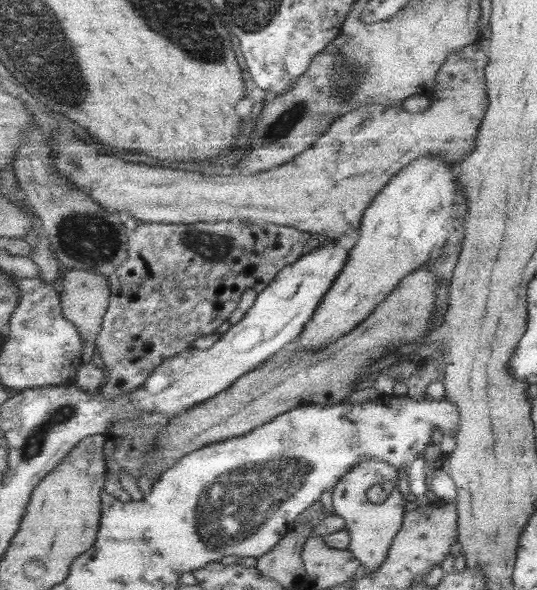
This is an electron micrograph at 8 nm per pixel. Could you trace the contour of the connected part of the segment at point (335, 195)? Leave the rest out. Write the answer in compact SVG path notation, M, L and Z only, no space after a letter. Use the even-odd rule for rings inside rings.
M475 42L470 46L465 46L462 50L456 51L451 54L441 66L439 77L437 79L438 86L442 89L442 92L437 88L437 94L432 95L432 104L427 111L411 113L401 106L385 106L381 104L369 104L358 108L349 108L344 111L337 119L333 121L332 125L328 127L328 130L319 141L317 141L304 153L297 155L297 158L293 159L293 162L283 164L268 170L265 172L255 173L254 175L247 175L246 173L216 173L215 177L205 177L199 173L189 173L189 171L177 171L177 169L161 169L161 167L147 167L147 165L137 165L137 163L127 163L123 159L115 159L115 157L109 157L109 155L97 155L97 147L91 147L91 145L83 145L75 135L69 135L69 133L63 133L59 131L55 137L55 151L53 151L51 157L53 157L53 165L57 168L59 174L67 178L67 182L71 183L71 186L75 190L81 190L85 194L89 194L95 202L101 204L107 211L119 211L130 213L133 217L137 218L141 223L163 223L163 224L193 224L198 222L204 223L218 223L227 222L239 217L243 222L248 223L273 223L276 225L285 225L287 227L295 227L303 232L309 232L310 234L319 234L321 237L326 237L327 240L332 241L349 241L356 237L356 234L360 231L360 227L363 223L365 210L368 209L371 203L376 199L377 195L381 194L381 191L388 185L388 182L401 172L401 169L405 169L407 165L413 163L415 159L419 159L421 156L434 155L439 156L439 159L445 159L447 163L451 164L452 168L455 168L457 164L462 163L467 154L476 149L477 136L480 133L481 124L484 122L484 117L488 111L490 99L488 96L488 87L486 82L486 67L490 63L490 57L488 53L483 51L483 47Z

